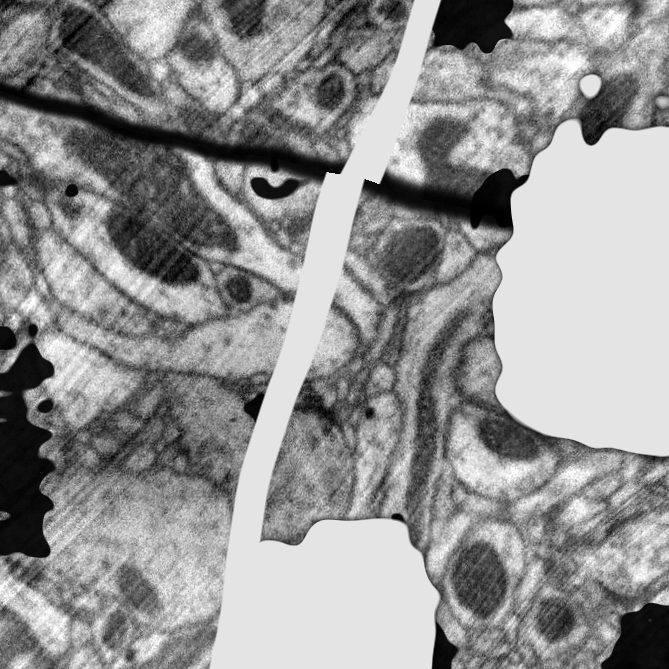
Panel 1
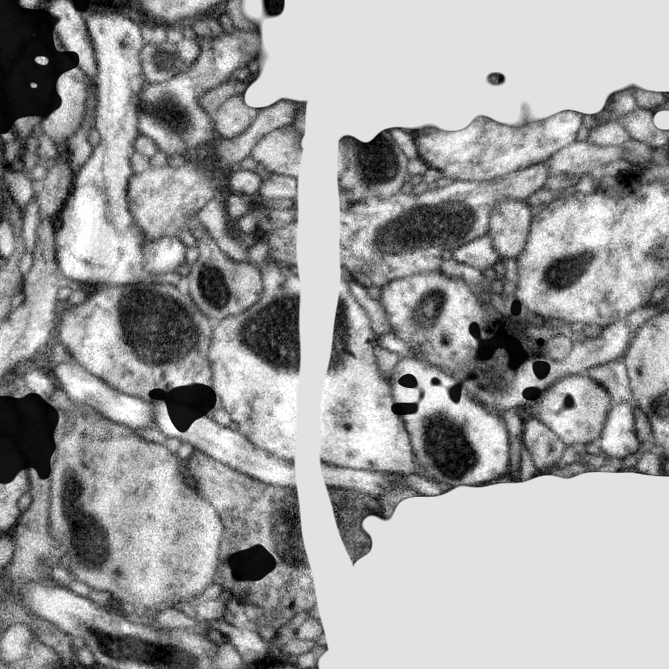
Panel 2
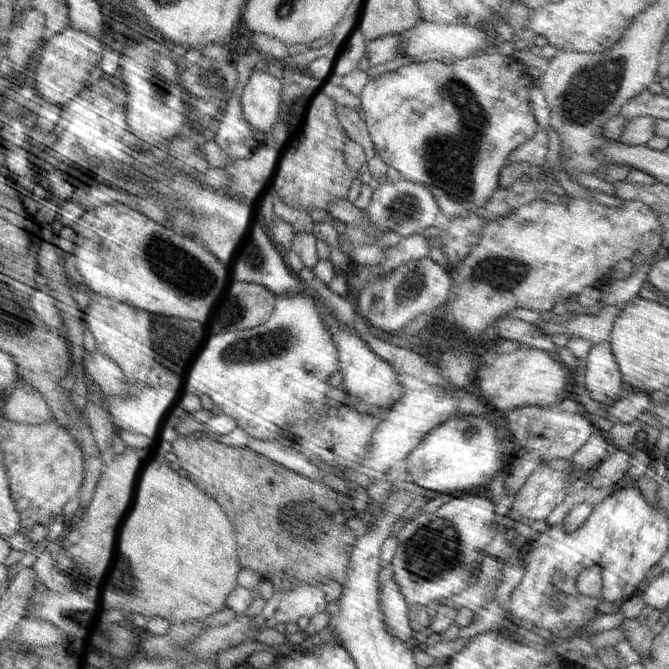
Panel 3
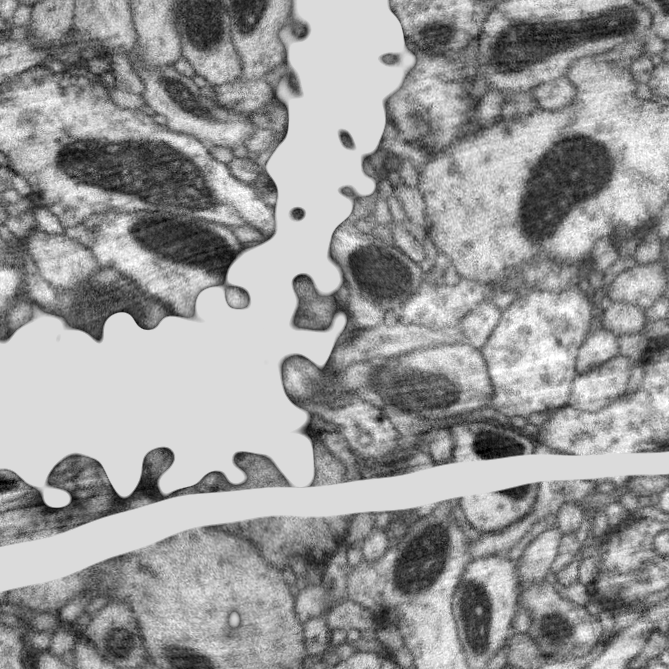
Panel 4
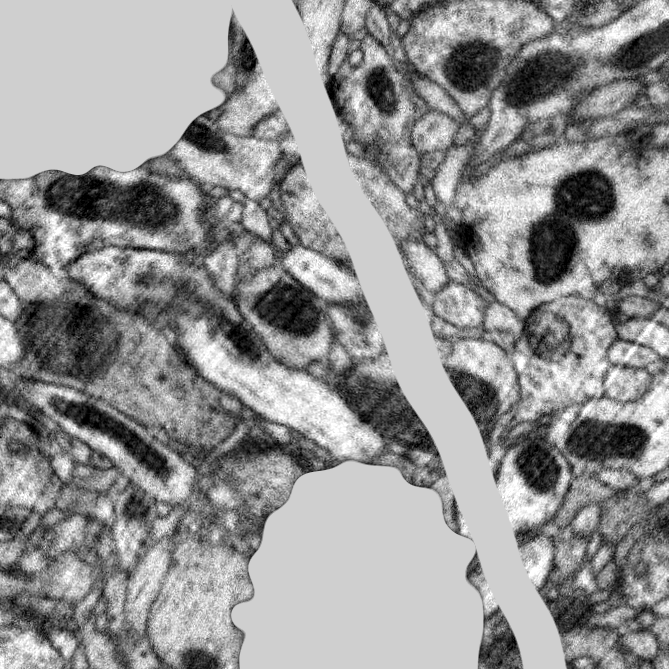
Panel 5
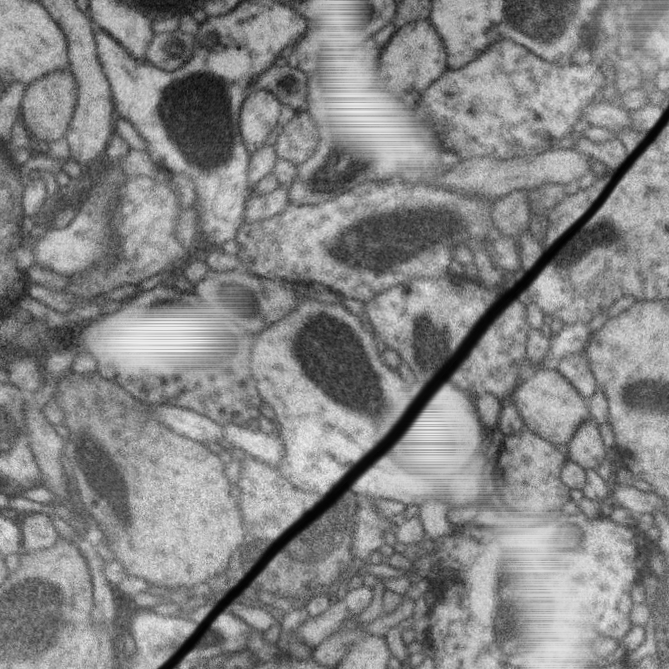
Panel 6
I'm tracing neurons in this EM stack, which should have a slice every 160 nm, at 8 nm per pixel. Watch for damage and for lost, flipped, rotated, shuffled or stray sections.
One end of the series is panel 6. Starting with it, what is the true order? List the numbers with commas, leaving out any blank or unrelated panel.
6, 2, 3, 1, 4, 5

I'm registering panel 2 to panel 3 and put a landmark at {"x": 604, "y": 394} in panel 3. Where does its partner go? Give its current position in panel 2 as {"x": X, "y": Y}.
{"x": 616, "y": 429}

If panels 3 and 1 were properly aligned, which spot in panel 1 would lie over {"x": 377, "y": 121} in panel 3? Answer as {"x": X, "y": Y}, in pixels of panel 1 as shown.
{"x": 395, "y": 167}

